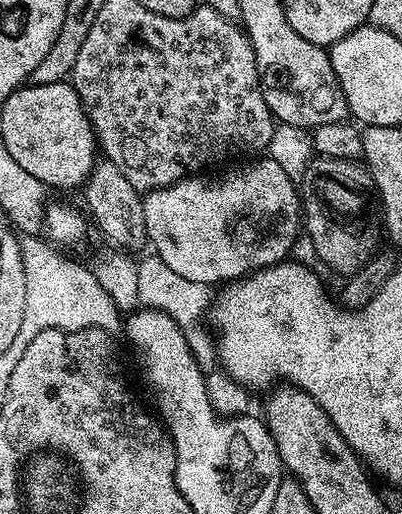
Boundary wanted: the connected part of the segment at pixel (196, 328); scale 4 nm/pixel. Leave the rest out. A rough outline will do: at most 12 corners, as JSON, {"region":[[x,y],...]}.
{"region":[[158,255],[138,262],[138,304],[168,314],[201,373],[220,359],[203,324],[211,284],[175,273]]}

